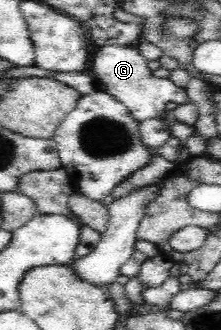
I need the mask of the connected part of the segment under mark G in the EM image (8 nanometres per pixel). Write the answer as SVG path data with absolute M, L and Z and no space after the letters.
M134 42L98 47L90 60L89 69L95 79L105 85L105 91L125 105L138 123L154 117L163 118L165 105L170 102L183 104L190 100L184 87L178 87L170 78L154 76L148 67L148 60L140 54L137 43Z

